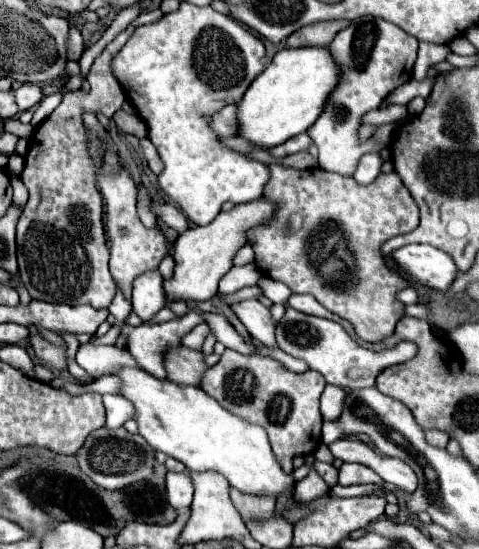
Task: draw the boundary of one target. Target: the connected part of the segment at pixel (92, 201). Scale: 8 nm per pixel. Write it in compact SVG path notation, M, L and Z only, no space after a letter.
M126 28L120 32L106 48L104 52L94 60L86 80L90 84L90 90L72 90L64 92L60 106L40 124L36 126L34 134L28 138L28 154L26 166L22 172L24 186L30 192L30 198L24 206L24 212L18 222L16 242L18 242L18 266L20 266L20 278L28 292L44 292L52 294L52 300L64 300L68 304L90 304L94 308L106 308L114 294L116 286L112 282L110 270L108 270L108 248L106 248L106 234L102 224L102 194L96 186L96 160L88 152L88 132L82 124L84 110L90 110L94 114L104 114L106 118L112 118L112 114L122 106L126 100L126 92L122 90L120 82L112 74L112 58L114 54L124 46L124 42L130 38L134 28Z

